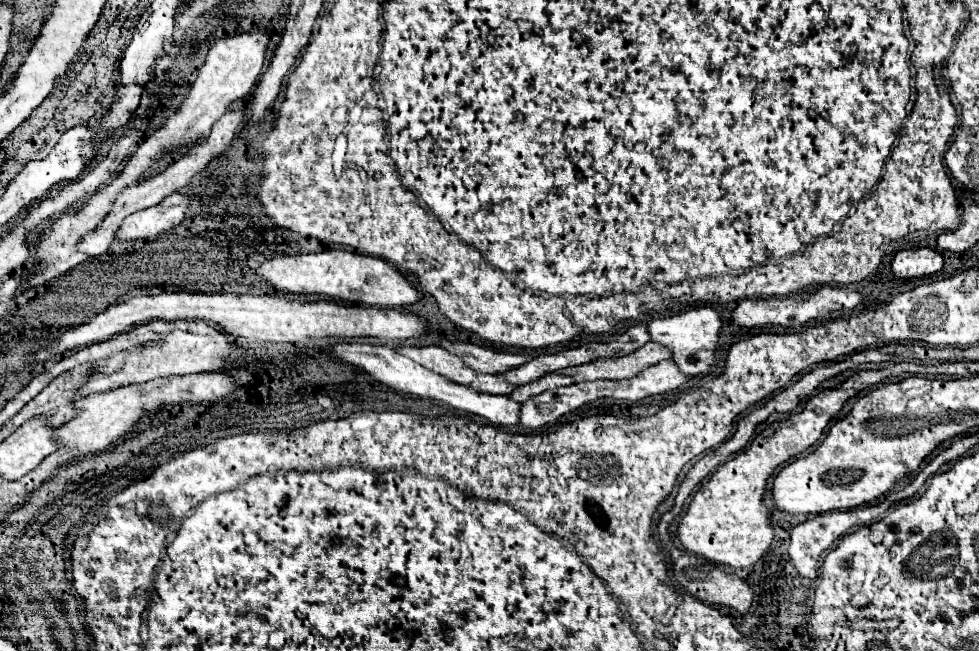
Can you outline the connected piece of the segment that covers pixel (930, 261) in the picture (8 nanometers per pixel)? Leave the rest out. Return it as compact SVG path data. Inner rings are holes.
M914 248L914 250L900 250L892 258L892 272L896 278L914 278L926 276L942 270L942 254L932 248Z

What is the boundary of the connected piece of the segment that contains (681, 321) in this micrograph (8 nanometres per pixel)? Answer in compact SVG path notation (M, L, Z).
M694 308L678 316L660 318L648 322L648 334L652 336L652 342L662 344L672 352L672 360L684 374L706 374L714 362L714 350L718 346L718 332L720 332L720 316L710 308Z

